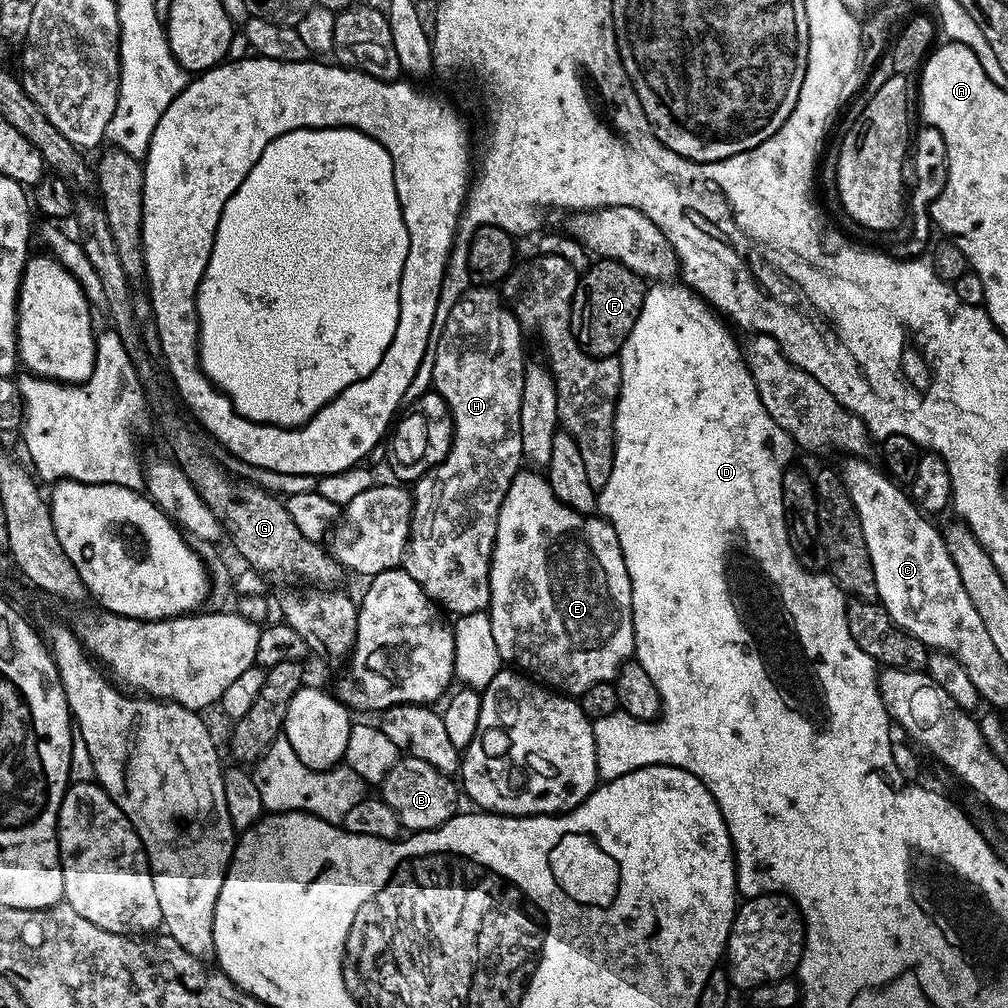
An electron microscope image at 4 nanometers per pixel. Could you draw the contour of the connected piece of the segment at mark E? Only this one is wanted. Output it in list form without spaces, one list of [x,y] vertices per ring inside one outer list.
[[[536,470],[517,472],[516,477],[510,482],[510,490],[506,490],[506,498],[498,514],[498,530],[490,562],[490,602],[486,611],[490,618],[490,630],[494,630],[494,646],[498,646],[501,661],[543,682],[547,687],[573,698],[578,698],[598,682],[615,681],[618,670],[626,661],[633,659],[636,651],[636,635],[632,621],[632,583],[614,526],[599,515],[576,512],[570,506],[566,506],[548,485],[547,475]]]

